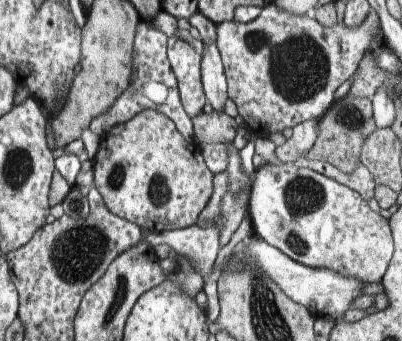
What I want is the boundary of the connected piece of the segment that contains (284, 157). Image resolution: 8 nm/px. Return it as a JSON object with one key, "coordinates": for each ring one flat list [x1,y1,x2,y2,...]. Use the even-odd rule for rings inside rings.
{"coordinates":[[311,119,292,128,291,138,286,139,281,146,276,146,275,156,279,162,295,164,298,158,309,152,319,134,319,130,317,130,319,119]]}

